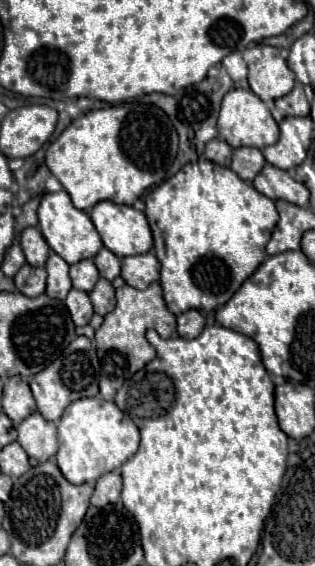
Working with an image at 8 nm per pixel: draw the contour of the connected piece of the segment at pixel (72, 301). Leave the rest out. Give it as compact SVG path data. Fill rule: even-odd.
M70 289L68 297L66 297L66 307L68 307L68 311L70 311L72 321L74 321L74 325L76 325L76 327L88 325L90 317L94 315L88 293L78 291L78 289Z

